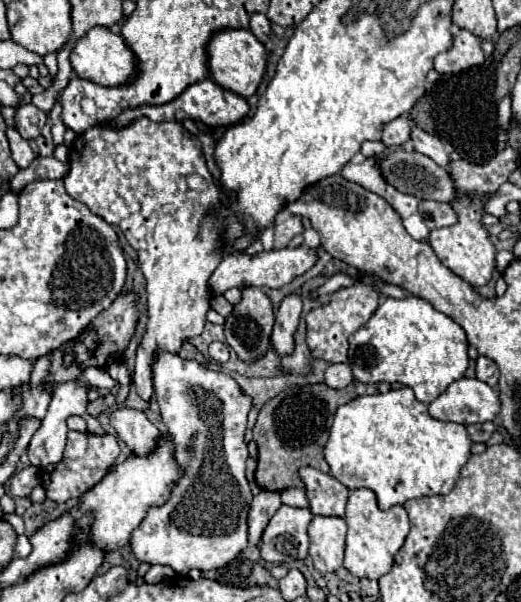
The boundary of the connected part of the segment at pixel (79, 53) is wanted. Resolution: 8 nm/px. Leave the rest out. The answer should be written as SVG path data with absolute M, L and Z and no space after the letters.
M91 28L83 38L77 40L75 48L71 50L71 66L79 78L91 80L99 86L125 86L137 74L137 58L133 50L125 44L123 36L109 32L107 28Z

